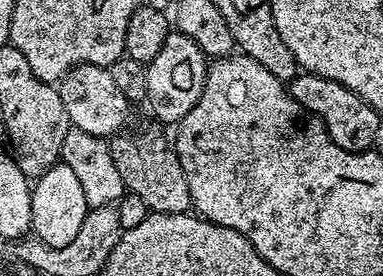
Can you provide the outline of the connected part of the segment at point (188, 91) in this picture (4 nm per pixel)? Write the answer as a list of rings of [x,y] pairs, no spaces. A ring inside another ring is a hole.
[[[169,30],[166,41],[162,41],[162,49],[158,49],[158,57],[154,57],[154,61],[148,67],[147,106],[152,106],[153,113],[162,122],[169,123],[169,125],[179,123],[182,117],[186,117],[186,113],[190,113],[190,109],[194,107],[198,101],[198,97],[202,95],[202,85],[206,79],[208,65],[209,60],[198,44],[190,41],[190,37],[186,37],[178,30]]]

